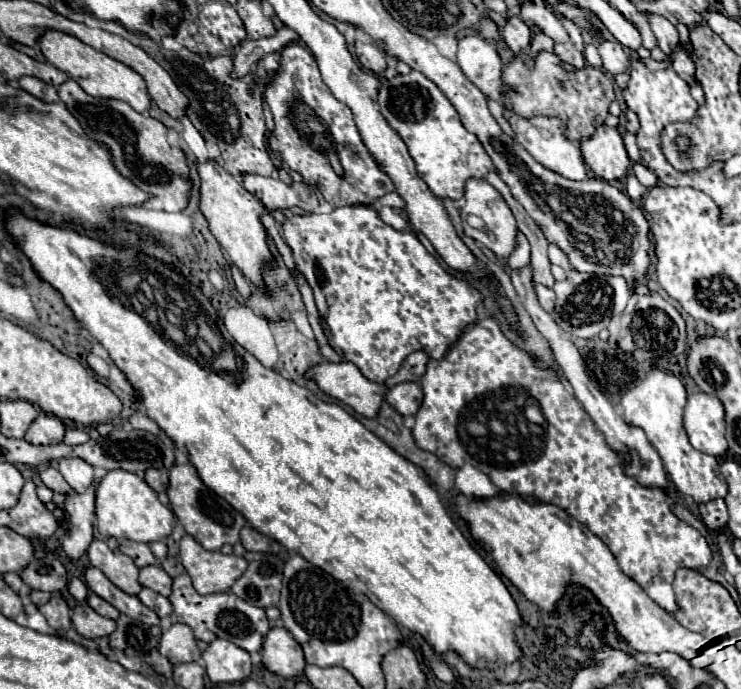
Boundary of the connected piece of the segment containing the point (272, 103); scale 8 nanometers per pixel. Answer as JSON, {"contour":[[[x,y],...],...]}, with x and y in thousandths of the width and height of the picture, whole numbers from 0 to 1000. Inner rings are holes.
{"contour":[[[394,61],[378,73],[378,96],[359,125],[356,142],[370,168],[370,189],[362,194],[364,221],[389,247],[402,250],[410,264],[426,270],[445,299],[459,302],[472,296],[505,296],[518,282],[534,276],[532,264],[518,250],[513,235],[499,224],[499,218],[494,218],[494,209],[489,206],[489,197],[483,194],[483,186],[475,174],[475,160],[448,139],[448,134],[432,113],[426,87],[408,64]],[[397,151],[416,154],[435,174],[435,180],[440,183],[440,197],[445,200],[451,221],[456,224],[456,232],[462,238],[462,253],[451,253],[451,244],[445,241],[440,224],[435,224],[435,218],[424,218],[424,212],[418,212],[418,203],[402,194],[402,186],[394,174]]]}

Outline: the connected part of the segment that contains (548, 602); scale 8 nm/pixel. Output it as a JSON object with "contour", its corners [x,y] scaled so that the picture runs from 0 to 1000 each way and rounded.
{"contour":[[[672,714],[661,723],[632,723],[618,717],[613,740],[632,761],[637,781],[669,816],[672,827],[723,880],[748,885],[761,853],[775,845],[794,853],[812,880],[821,882],[837,923],[861,946],[910,946],[926,958],[942,952],[955,926],[923,911],[912,897],[893,885],[861,845],[839,833],[823,795],[764,740],[731,729],[707,726],[694,714]]]}

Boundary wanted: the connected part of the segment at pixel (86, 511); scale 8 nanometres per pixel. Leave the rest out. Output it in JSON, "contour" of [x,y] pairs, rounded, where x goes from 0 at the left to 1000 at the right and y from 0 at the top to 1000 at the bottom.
{"contour":[[[127,705],[113,717],[92,720],[86,743],[92,749],[92,769],[84,784],[84,795],[92,810],[105,813],[116,804],[124,787],[124,761],[127,761]]]}

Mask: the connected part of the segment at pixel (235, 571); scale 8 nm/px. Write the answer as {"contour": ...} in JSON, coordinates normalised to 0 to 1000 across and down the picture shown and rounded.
{"contour":[[[256,775],[246,778],[240,807],[270,862],[305,859],[335,821],[335,816],[324,807],[275,798]]]}

